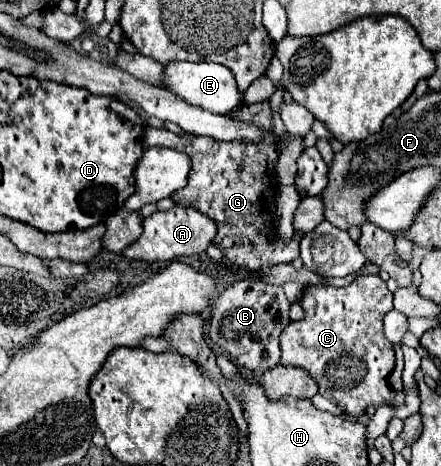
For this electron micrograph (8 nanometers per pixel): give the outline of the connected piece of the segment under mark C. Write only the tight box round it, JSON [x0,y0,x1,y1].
[281,274,404,416]

